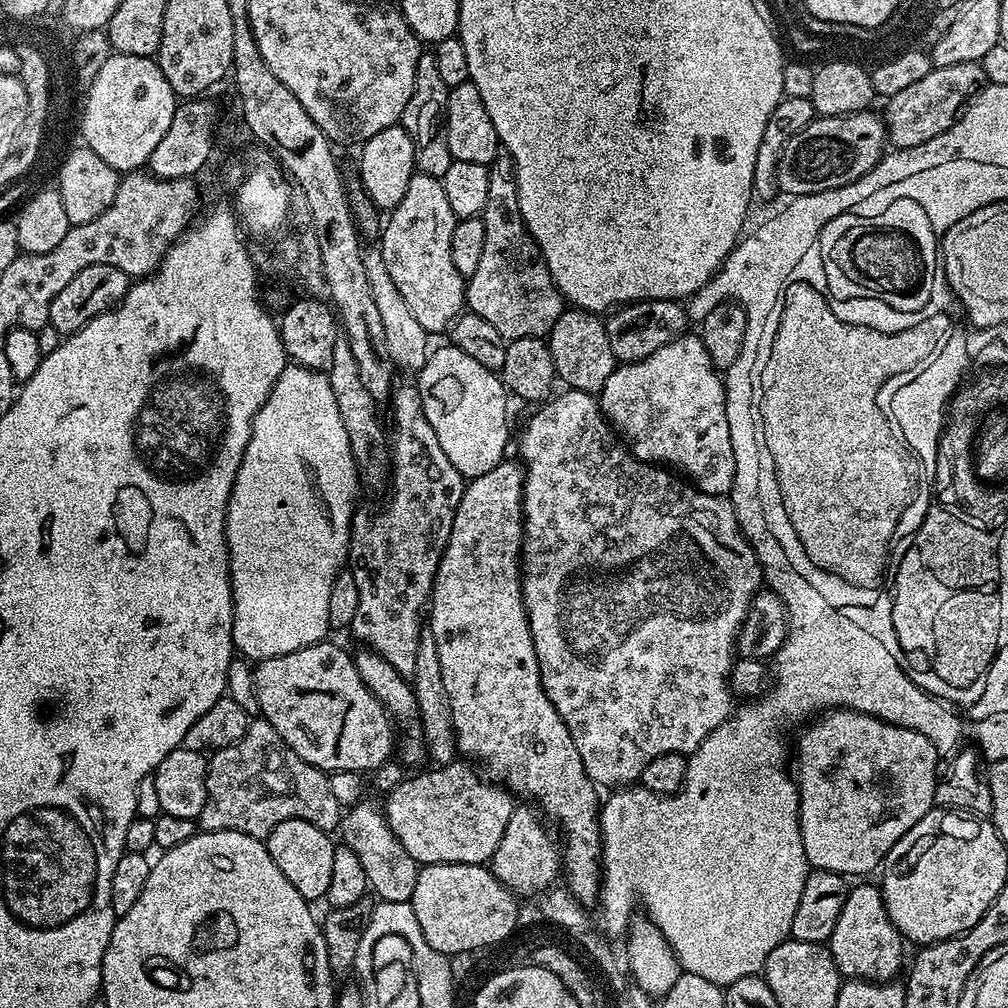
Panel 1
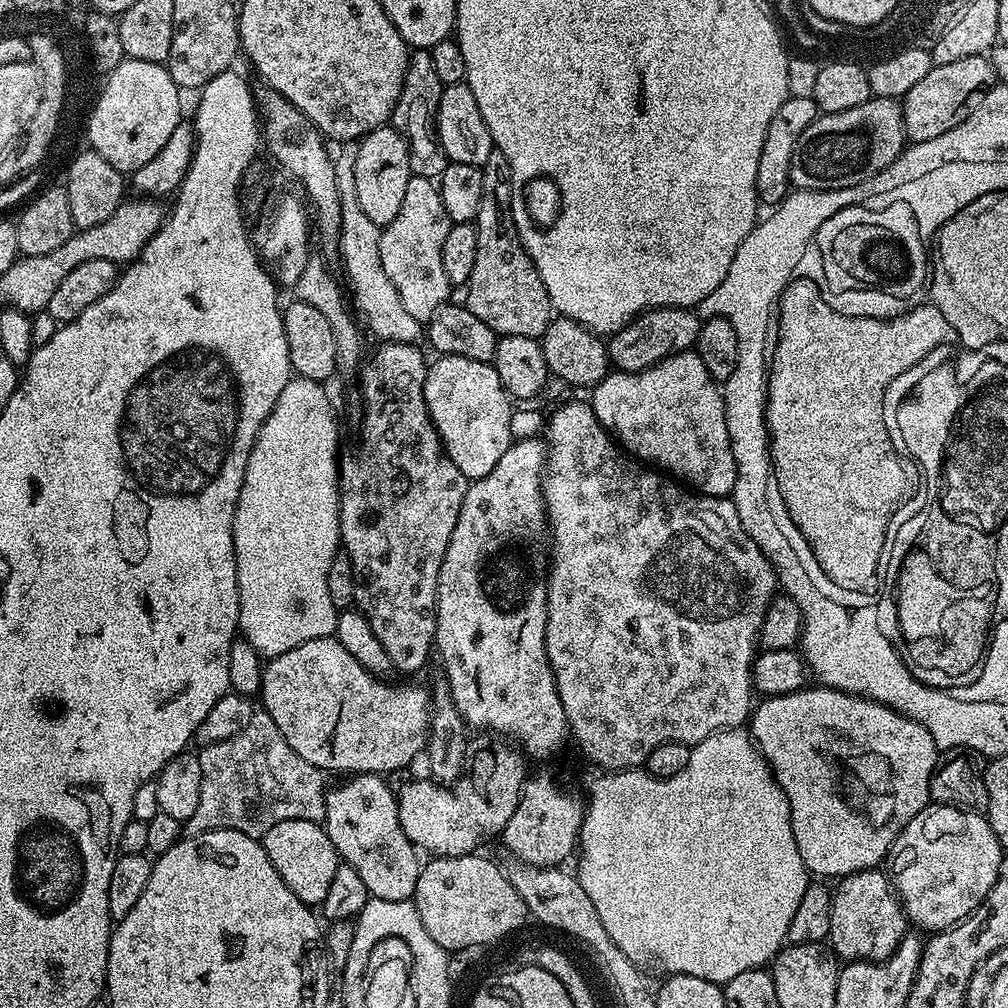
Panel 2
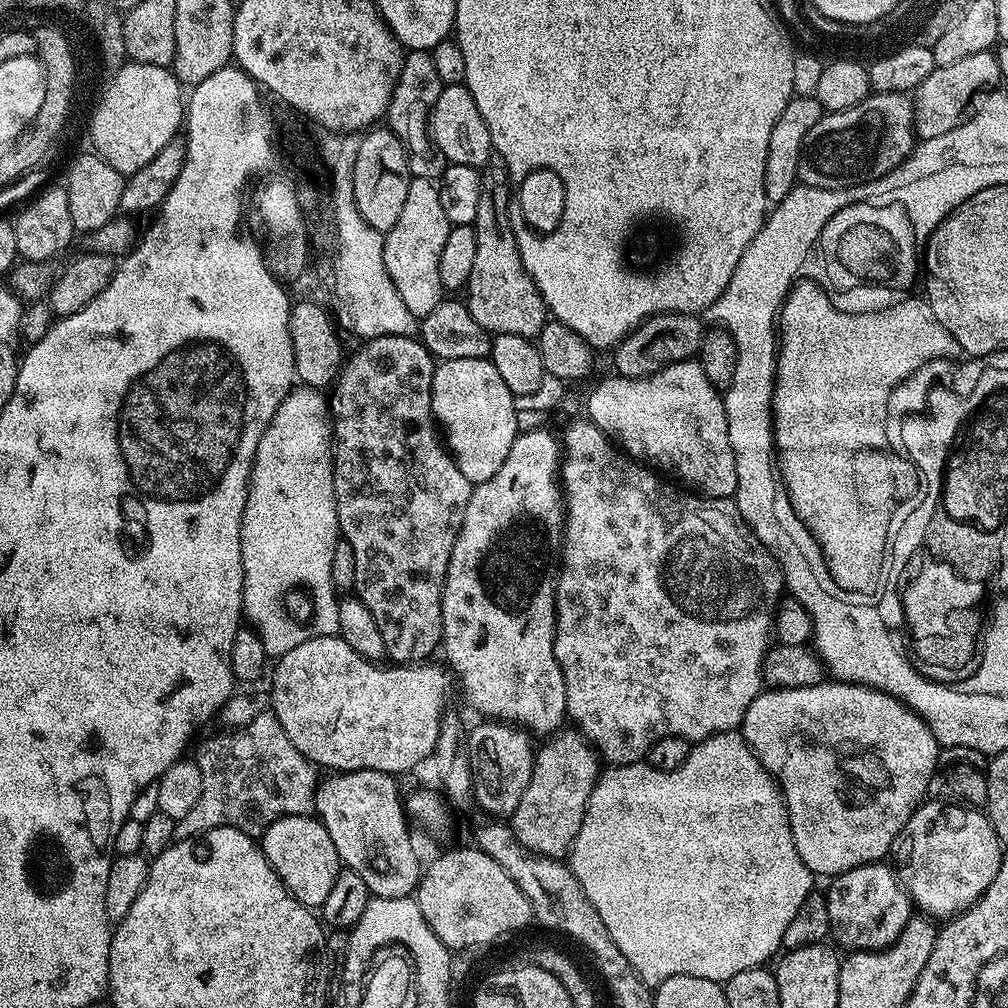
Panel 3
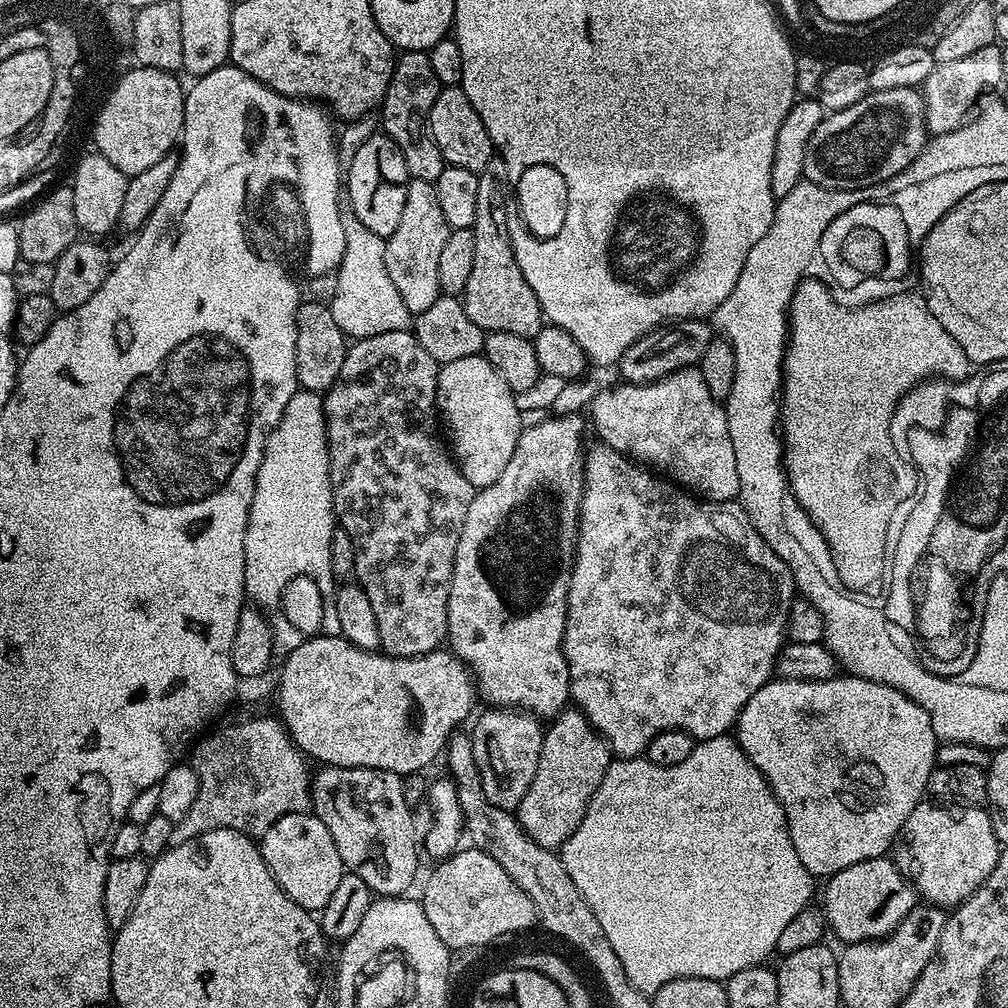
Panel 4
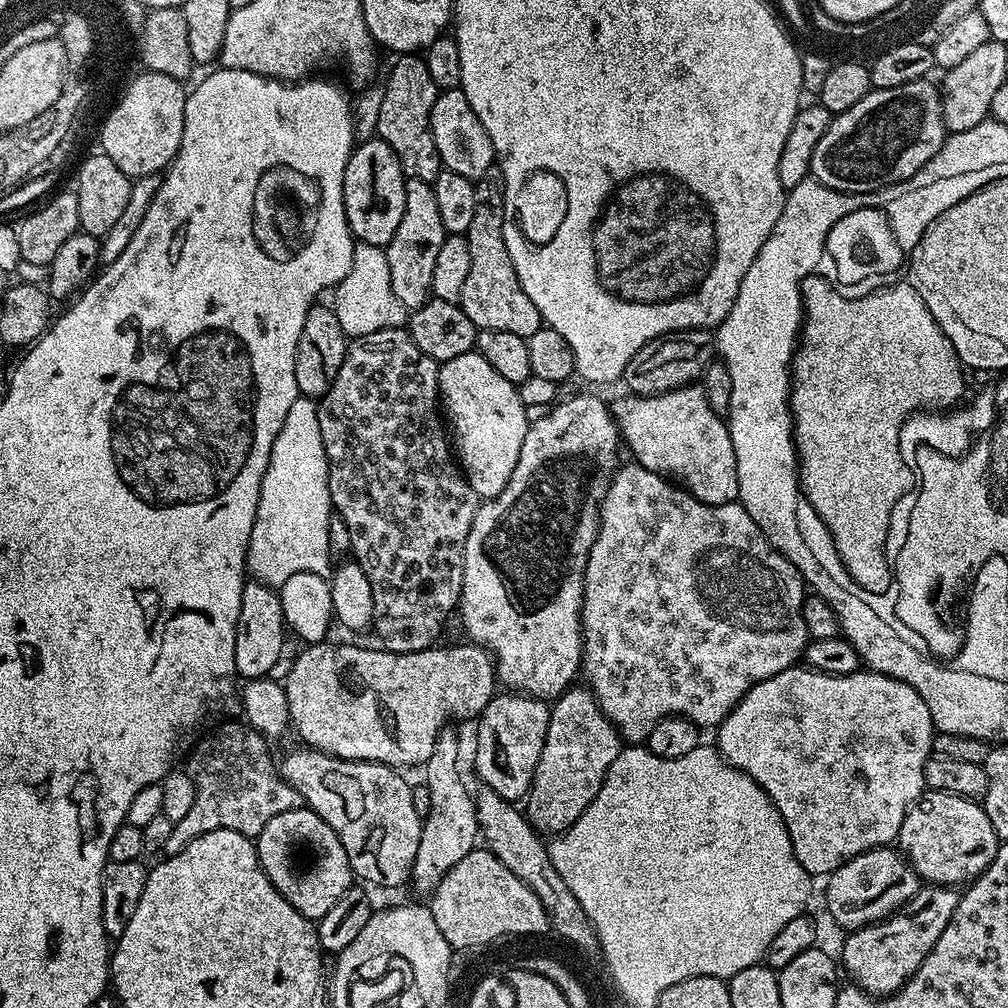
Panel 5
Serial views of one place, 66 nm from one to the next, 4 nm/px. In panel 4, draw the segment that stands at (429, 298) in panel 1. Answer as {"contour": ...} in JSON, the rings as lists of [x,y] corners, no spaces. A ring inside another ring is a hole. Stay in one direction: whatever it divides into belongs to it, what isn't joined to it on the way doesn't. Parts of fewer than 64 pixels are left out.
{"contour":[[[409,179],[406,186],[406,207],[402,210],[402,219],[398,221],[394,234],[390,234],[385,239],[384,245],[386,246],[386,274],[390,274],[390,279],[394,282],[398,295],[402,297],[402,303],[410,314],[434,306],[434,302],[442,295],[438,286],[438,261],[449,231],[446,217],[442,215],[442,209],[438,207],[435,183],[430,180]]]}

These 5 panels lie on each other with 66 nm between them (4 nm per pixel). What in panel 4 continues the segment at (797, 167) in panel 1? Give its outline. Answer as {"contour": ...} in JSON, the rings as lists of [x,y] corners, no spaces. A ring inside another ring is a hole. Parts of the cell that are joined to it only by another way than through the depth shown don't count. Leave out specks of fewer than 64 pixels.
{"contour":[[[920,88],[869,91],[854,106],[841,112],[829,112],[806,146],[804,179],[823,188],[841,188],[849,192],[872,188],[904,173],[928,145],[930,133]]]}

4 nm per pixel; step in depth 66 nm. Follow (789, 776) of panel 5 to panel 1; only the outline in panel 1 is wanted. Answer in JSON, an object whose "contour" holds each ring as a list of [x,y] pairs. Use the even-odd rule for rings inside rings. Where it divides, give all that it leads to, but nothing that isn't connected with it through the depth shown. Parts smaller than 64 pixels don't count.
{"contour":[[[828,710],[816,719],[801,734],[796,744],[796,764],[794,760],[794,779],[800,791],[802,846],[806,846],[806,858],[815,871],[837,872],[845,878],[864,878],[867,872],[875,868],[877,871],[890,849],[927,812],[933,811],[938,757],[930,738],[909,728],[888,724],[876,716]]]}

